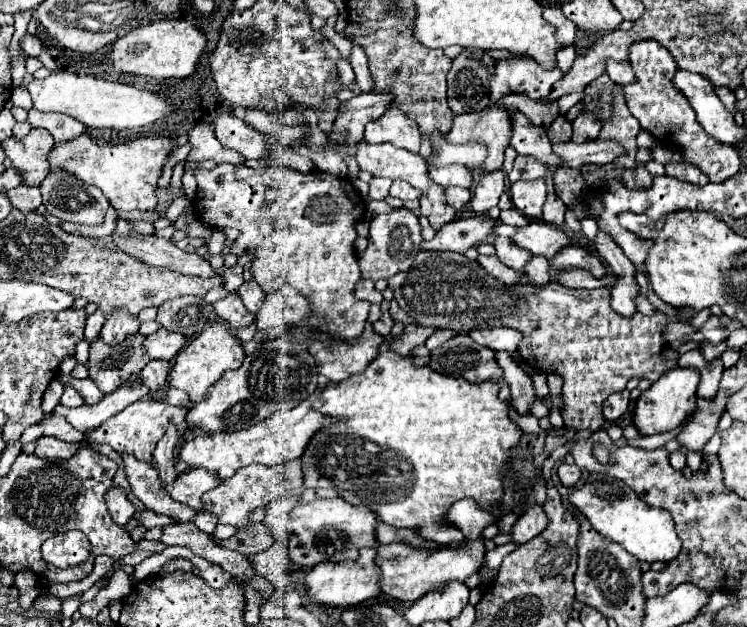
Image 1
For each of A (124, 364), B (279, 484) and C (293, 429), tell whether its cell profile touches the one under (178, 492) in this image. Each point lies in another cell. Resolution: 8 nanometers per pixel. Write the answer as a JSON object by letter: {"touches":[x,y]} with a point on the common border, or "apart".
{"A":"apart","B":{"touches":[206,491]},"C":{"touches":[204,470]}}

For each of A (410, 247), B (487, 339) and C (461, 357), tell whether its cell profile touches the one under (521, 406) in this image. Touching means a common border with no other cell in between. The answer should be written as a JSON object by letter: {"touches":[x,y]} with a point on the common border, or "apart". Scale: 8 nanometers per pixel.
{"A":"apart","B":{"touches":[505,351]},"C":{"touches":[498,364]}}

